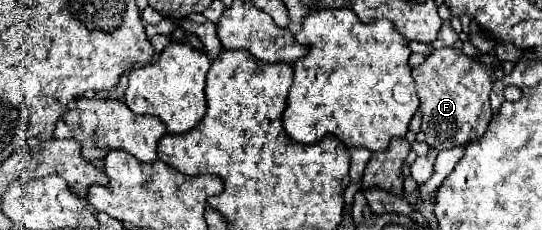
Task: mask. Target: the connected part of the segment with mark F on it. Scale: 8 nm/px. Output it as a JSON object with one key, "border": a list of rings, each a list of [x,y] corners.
{"border":[[[448,46],[432,50],[424,64],[412,70],[412,78],[420,98],[422,132],[426,134],[426,144],[430,148],[450,150],[454,146],[464,146],[466,142],[482,138],[492,118],[488,96],[494,84],[494,74],[488,66],[466,56],[460,48]]]}

